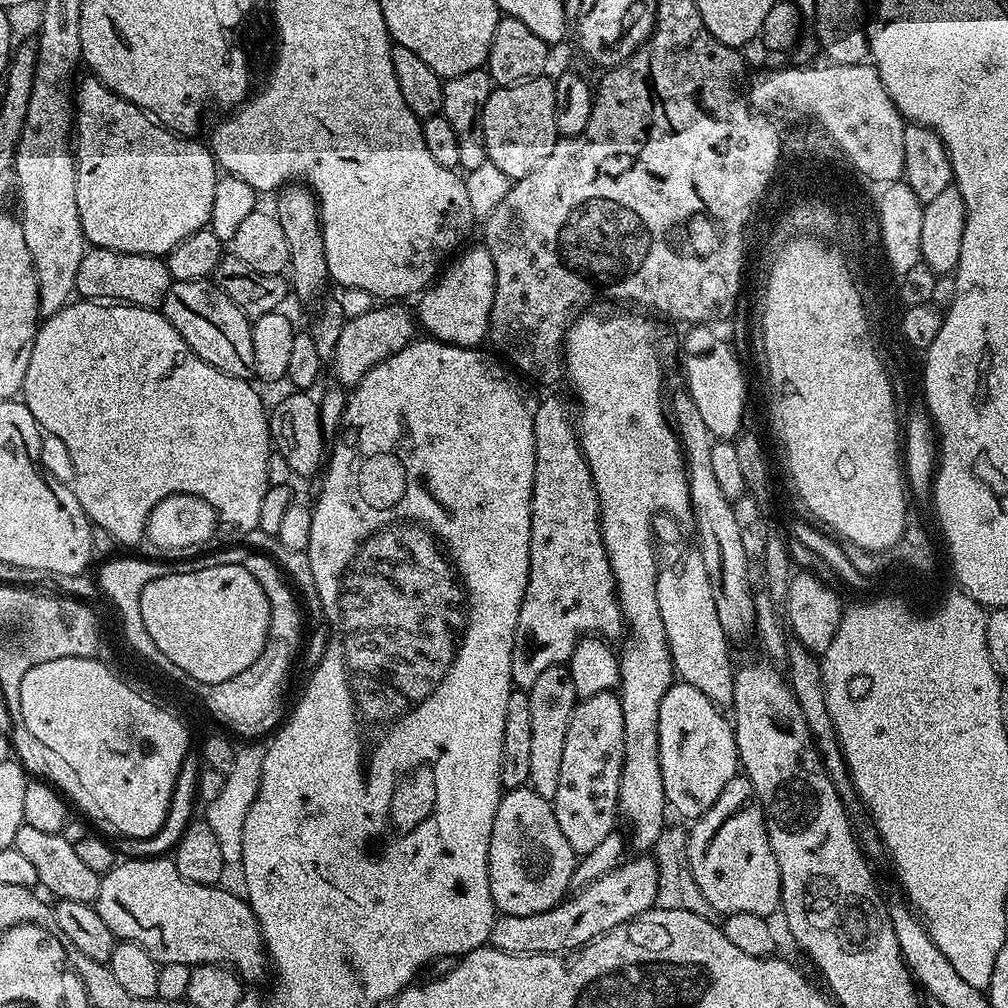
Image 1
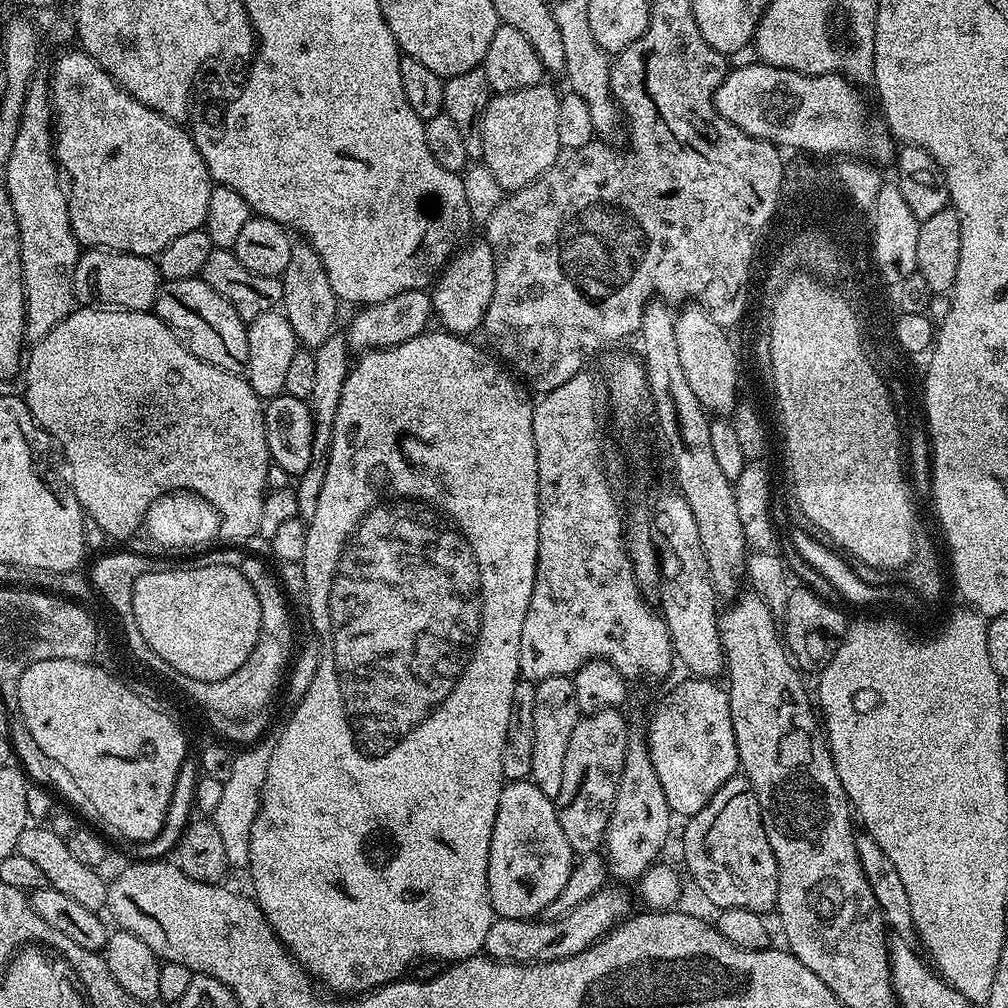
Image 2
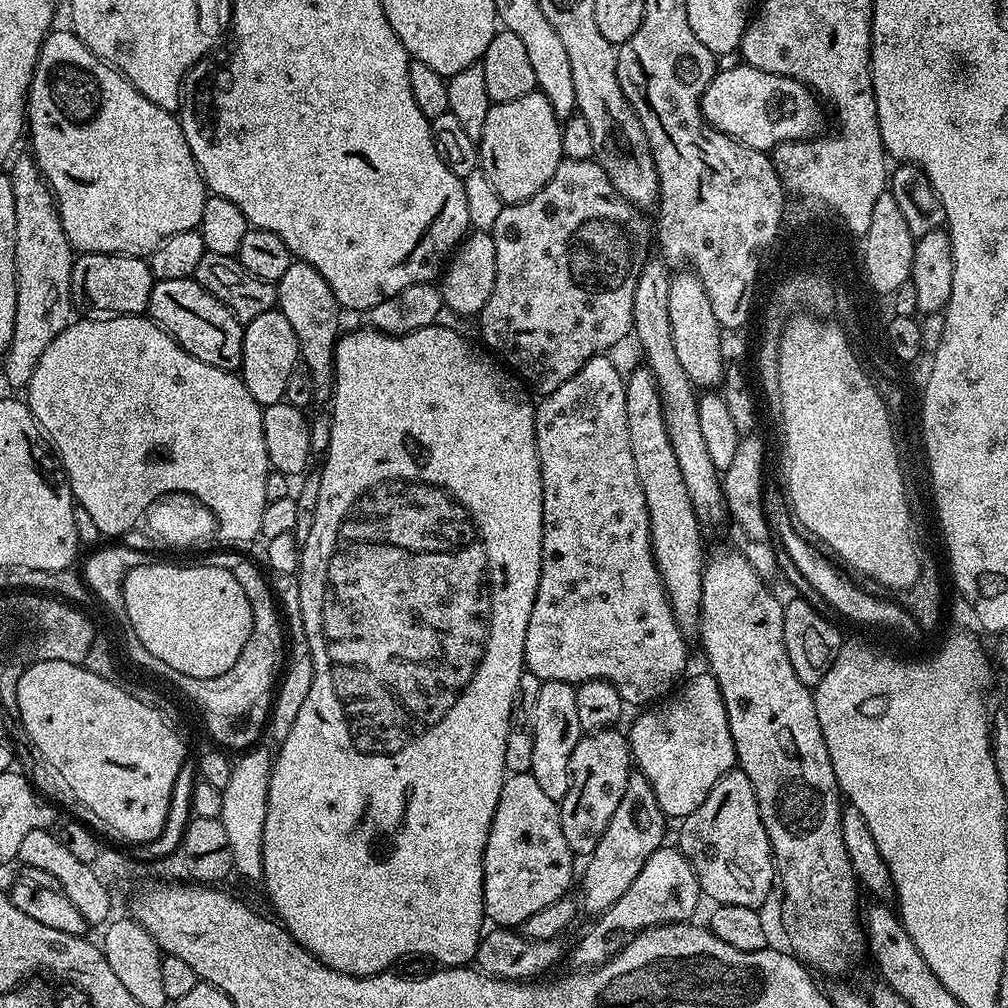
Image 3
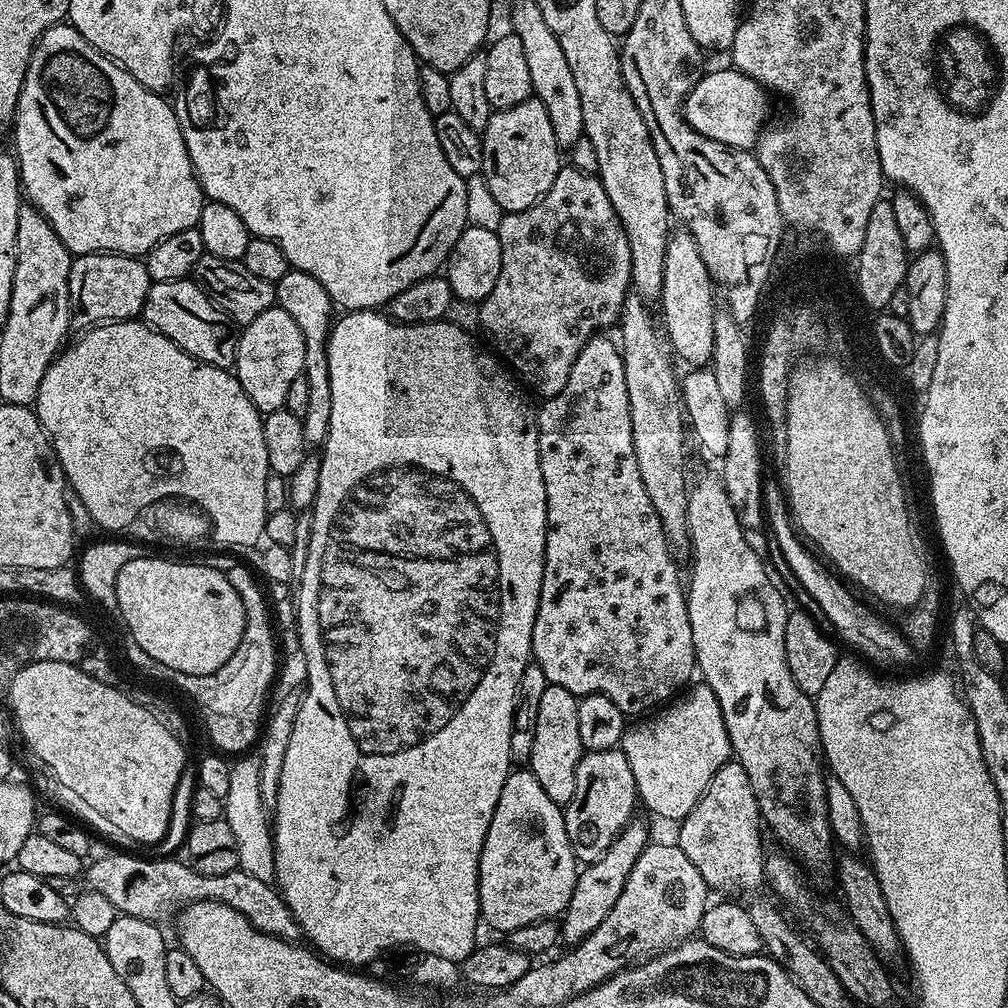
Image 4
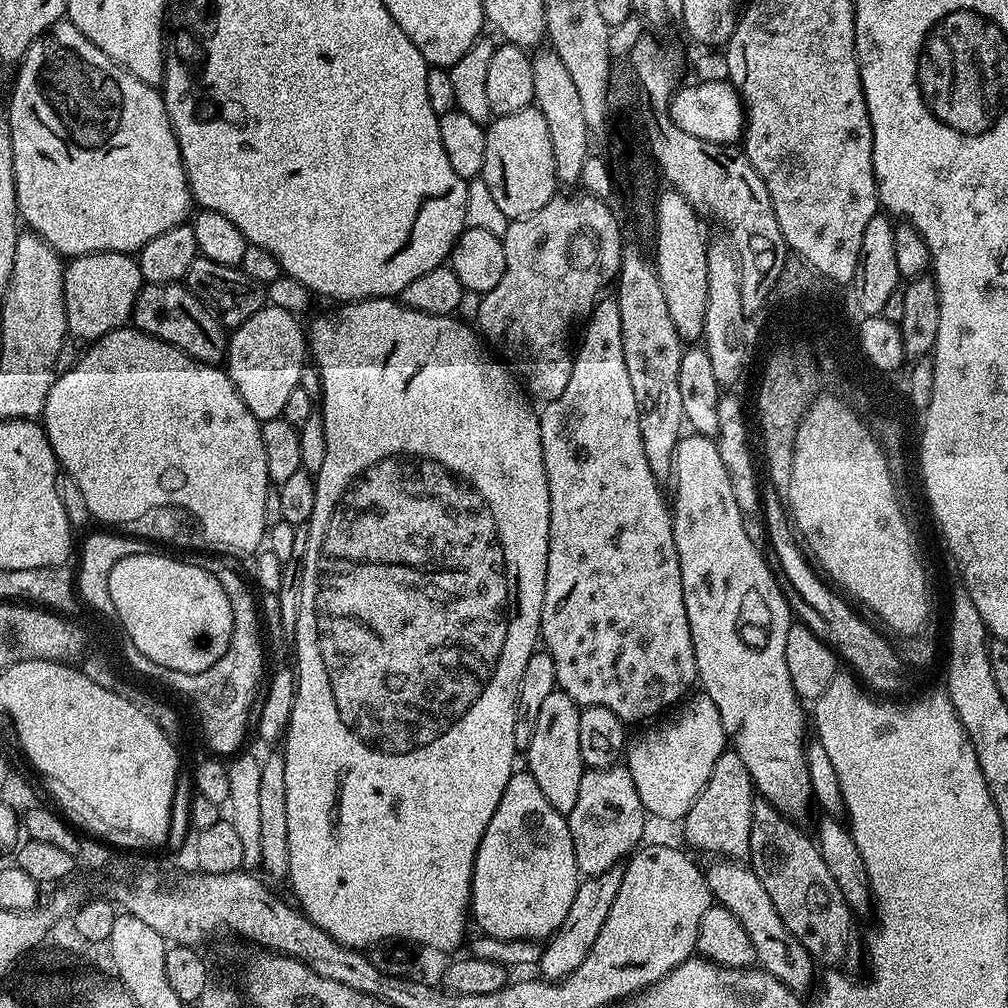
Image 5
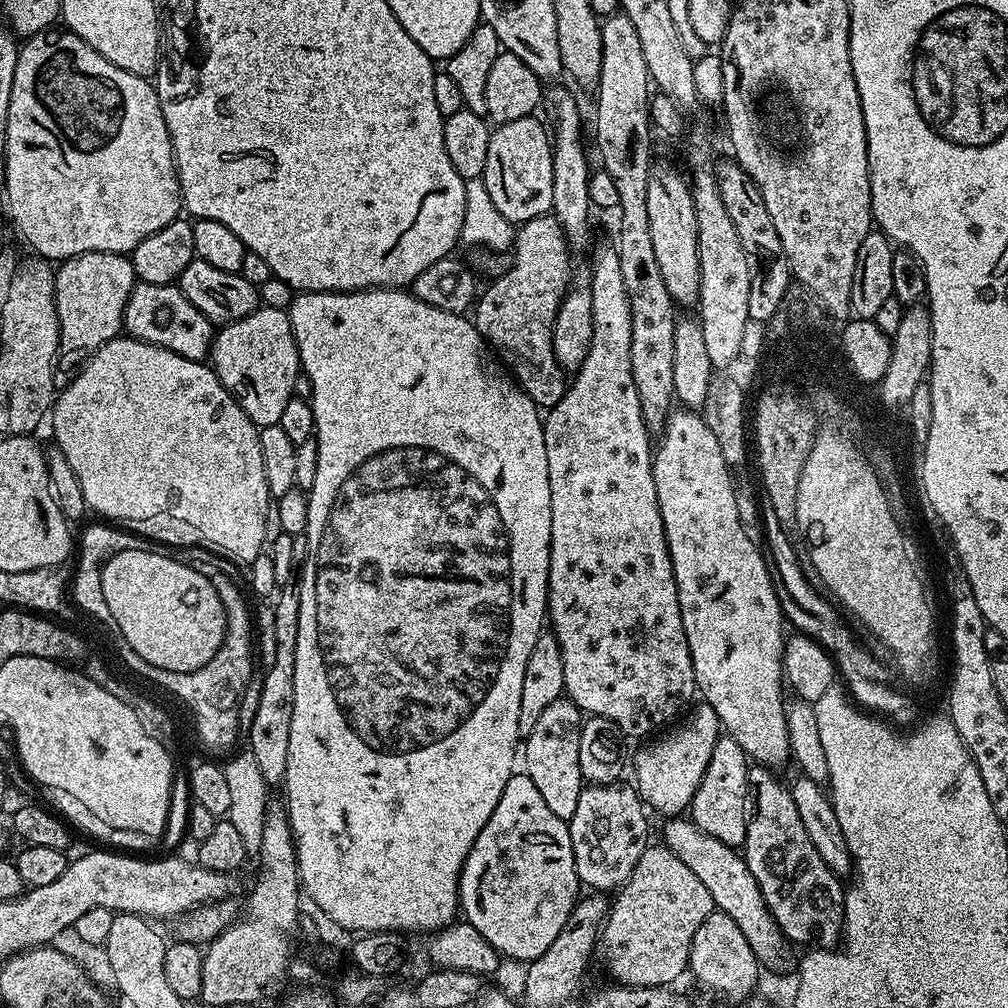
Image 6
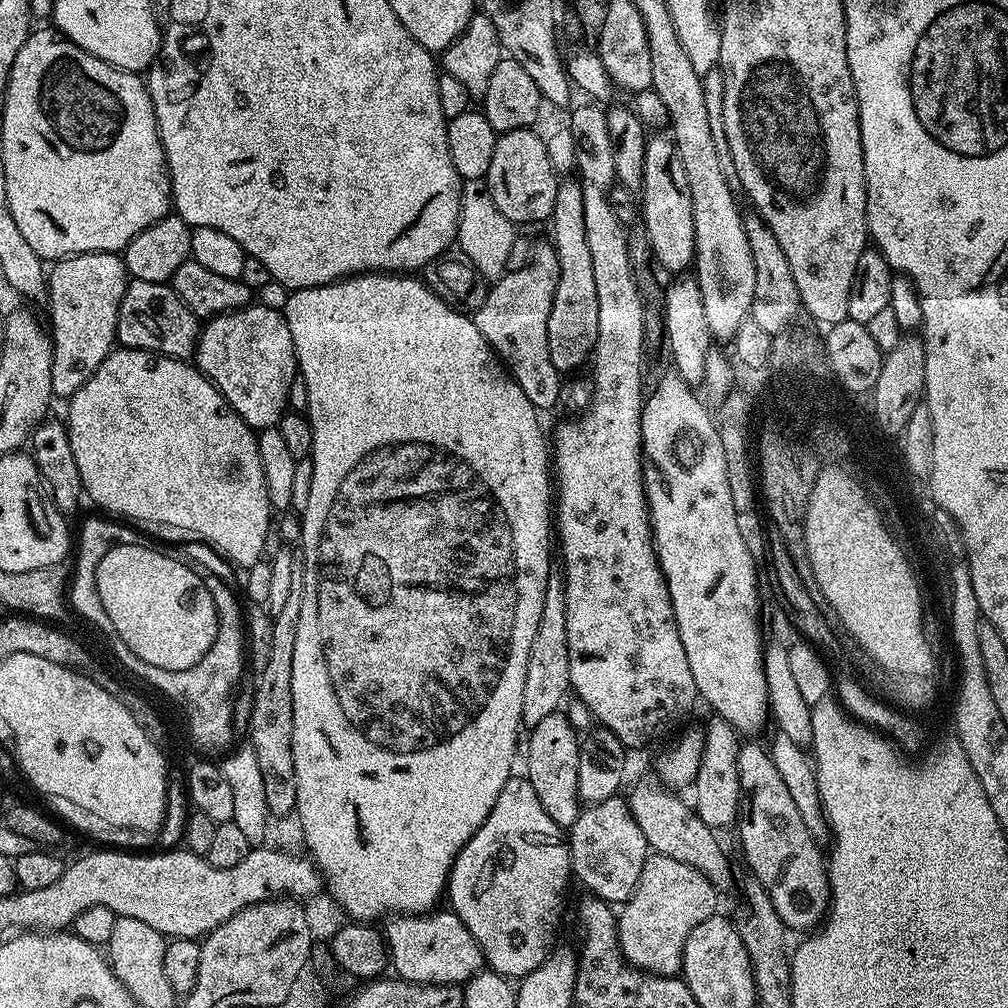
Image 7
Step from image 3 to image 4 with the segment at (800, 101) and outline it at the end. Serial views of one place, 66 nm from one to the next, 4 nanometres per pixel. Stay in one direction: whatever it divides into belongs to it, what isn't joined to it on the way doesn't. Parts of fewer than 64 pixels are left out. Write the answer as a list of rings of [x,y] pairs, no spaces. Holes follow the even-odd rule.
[[[735,68],[704,72],[684,100],[684,117],[695,132],[714,142],[722,142],[731,148],[752,150],[770,120],[768,99],[770,93],[767,88]]]

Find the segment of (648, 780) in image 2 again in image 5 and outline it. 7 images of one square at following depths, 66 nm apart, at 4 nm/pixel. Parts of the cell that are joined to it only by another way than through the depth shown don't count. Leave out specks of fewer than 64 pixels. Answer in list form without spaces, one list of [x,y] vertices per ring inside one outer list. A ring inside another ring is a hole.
[[[613,866],[601,876],[590,876],[581,879],[578,894],[574,894],[574,903],[562,921],[562,926],[544,944],[544,953],[538,965],[539,975],[545,980],[559,982],[569,976],[590,954],[590,946],[594,946],[598,934],[602,931],[602,922],[606,922],[606,914],[614,906],[614,897],[618,894],[618,886],[622,886],[622,871]]]

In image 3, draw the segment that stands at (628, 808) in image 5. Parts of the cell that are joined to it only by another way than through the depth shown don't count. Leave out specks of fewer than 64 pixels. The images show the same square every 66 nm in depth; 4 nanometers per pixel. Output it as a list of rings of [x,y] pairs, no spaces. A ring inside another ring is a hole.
[[[610,727],[581,735],[574,754],[570,754],[570,790],[566,790],[566,798],[559,800],[558,807],[562,834],[566,834],[566,842],[577,857],[591,856],[594,846],[598,846],[606,826],[610,826],[610,818],[614,818],[614,810],[618,810],[618,802],[622,802],[628,776],[634,770],[627,735],[616,731],[620,730]]]

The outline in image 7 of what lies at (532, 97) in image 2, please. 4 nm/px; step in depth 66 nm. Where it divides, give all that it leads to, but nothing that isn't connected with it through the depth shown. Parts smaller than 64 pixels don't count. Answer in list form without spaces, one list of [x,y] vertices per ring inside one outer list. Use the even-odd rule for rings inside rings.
[[[519,128],[497,135],[494,159],[487,174],[488,189],[498,210],[517,226],[547,221],[554,210],[558,173],[552,168],[544,140],[532,128]]]

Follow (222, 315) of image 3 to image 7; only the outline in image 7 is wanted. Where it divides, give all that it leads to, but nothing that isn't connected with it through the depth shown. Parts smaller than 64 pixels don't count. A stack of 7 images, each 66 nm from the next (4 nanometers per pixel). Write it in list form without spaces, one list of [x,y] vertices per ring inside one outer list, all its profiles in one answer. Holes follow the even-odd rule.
[[[132,280],[126,294],[122,294],[122,306],[118,306],[116,338],[125,348],[145,348],[160,356],[191,361],[196,355],[196,339],[201,327],[201,321],[168,284]]]

